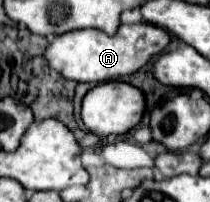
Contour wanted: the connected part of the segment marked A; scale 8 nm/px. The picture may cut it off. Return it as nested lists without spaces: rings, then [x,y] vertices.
[[[149,23],[119,25],[115,35],[107,35],[99,29],[77,29],[57,35],[43,51],[43,59],[47,61],[49,69],[55,69],[65,79],[77,83],[103,83],[135,73],[153,55],[161,53],[167,47],[167,43],[169,43],[167,31]]]

